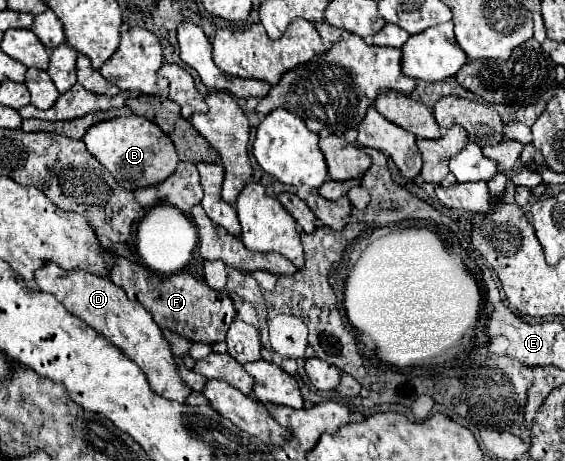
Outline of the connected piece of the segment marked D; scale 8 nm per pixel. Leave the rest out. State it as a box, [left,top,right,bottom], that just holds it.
[35,263,191,403]

